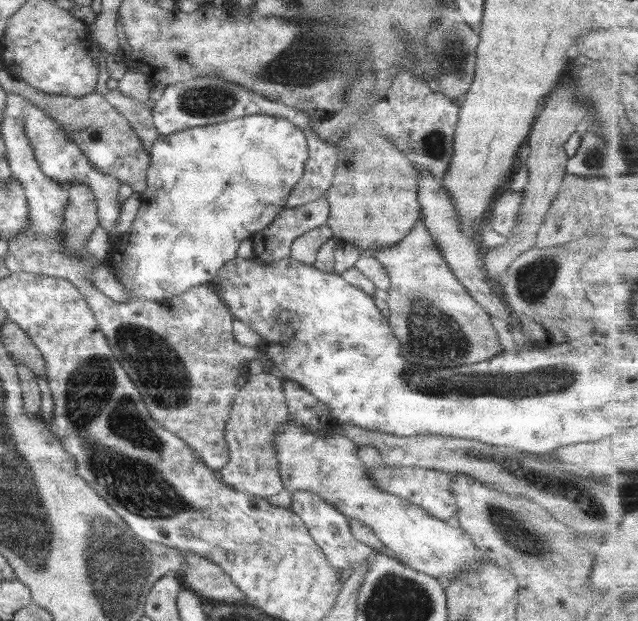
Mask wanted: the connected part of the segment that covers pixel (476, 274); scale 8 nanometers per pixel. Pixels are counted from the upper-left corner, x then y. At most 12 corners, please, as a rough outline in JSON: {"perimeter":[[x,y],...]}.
{"perimeter":[[418,170],[418,201],[444,261],[485,312],[517,318],[483,278],[480,247],[451,195]]}

